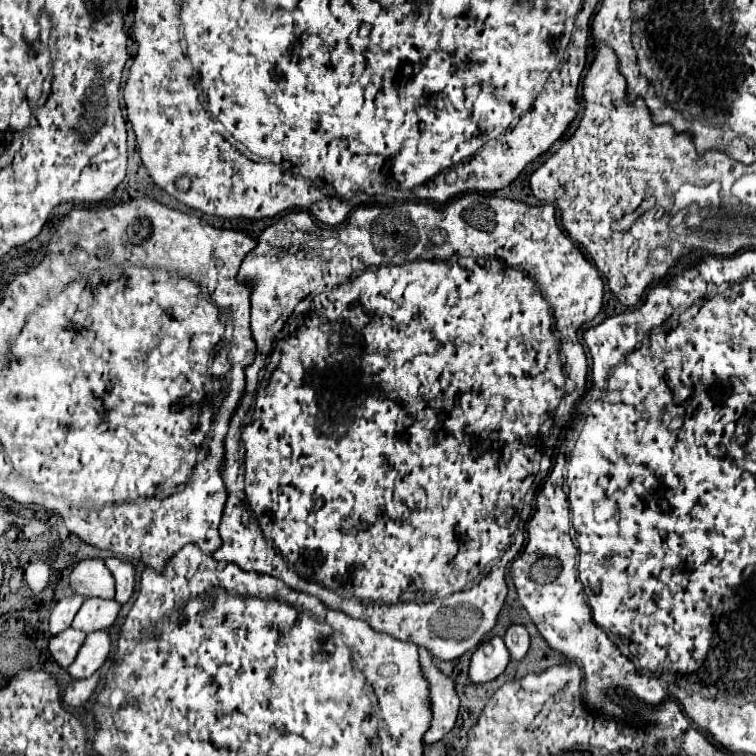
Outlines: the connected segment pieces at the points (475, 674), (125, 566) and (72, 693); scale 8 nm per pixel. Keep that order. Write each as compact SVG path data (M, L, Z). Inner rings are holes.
M491 637L483 641L473 657L471 657L471 669L469 677L473 683L487 683L497 679L509 663L509 653L501 637Z
M109 557L105 559L105 567L111 571L113 579L115 579L115 601L117 603L127 603L129 597L133 595L133 587L135 587L135 569L131 563L121 561L117 557Z
M99 673L87 677L87 679L81 679L81 681L71 681L67 685L67 689L63 691L63 701L69 705L69 707L79 707L83 703L89 701L89 697L93 695L95 687L97 687L97 681L99 681Z

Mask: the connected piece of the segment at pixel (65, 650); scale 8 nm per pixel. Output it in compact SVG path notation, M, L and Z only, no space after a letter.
M69 627L63 633L49 639L49 655L59 667L67 669L75 661L75 655L83 645L83 641L85 641L85 633L77 633L75 629Z

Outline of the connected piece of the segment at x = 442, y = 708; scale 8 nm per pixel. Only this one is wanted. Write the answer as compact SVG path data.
M419 647L421 667L425 673L425 679L431 685L431 709L433 709L433 721L427 729L423 741L425 743L437 743L443 739L445 733L449 733L457 721L459 711L459 695L455 691L455 683L445 677L433 663L431 653L425 647Z

